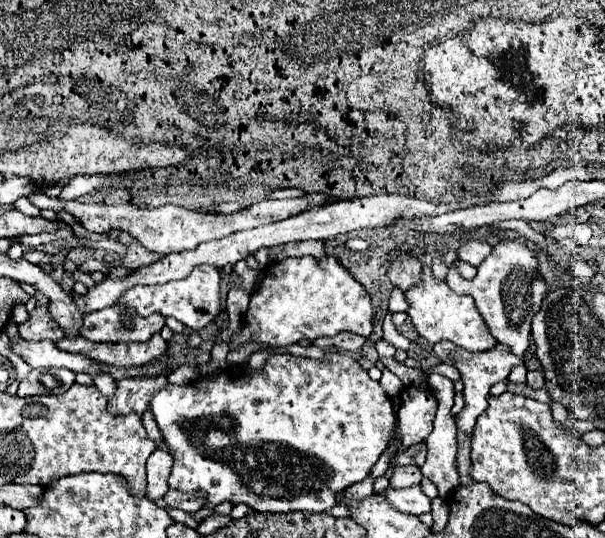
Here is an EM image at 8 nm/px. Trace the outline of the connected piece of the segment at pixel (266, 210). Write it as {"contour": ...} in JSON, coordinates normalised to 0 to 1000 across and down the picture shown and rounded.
{"contour":[[[509,359],[496,370],[430,374],[423,381],[413,381],[413,385],[407,385],[393,396],[380,396],[380,400],[331,396],[331,392],[314,392],[314,388],[304,388],[304,385],[294,385],[294,381],[271,381],[271,385],[258,385],[258,388],[248,388],[248,385],[231,388],[231,385],[221,385],[221,381],[188,381],[182,388],[185,392],[182,414],[185,414],[185,422],[215,433],[245,467],[278,474],[278,470],[314,467],[337,448],[367,444],[367,441],[377,441],[380,433],[390,433],[390,429],[420,426],[420,422],[430,422],[430,418],[443,418],[443,414],[453,414],[453,411],[476,407],[483,400],[493,400],[499,392],[509,392],[512,385],[522,385],[522,381],[536,377],[545,366],[549,362],[542,362],[542,359]]]}

